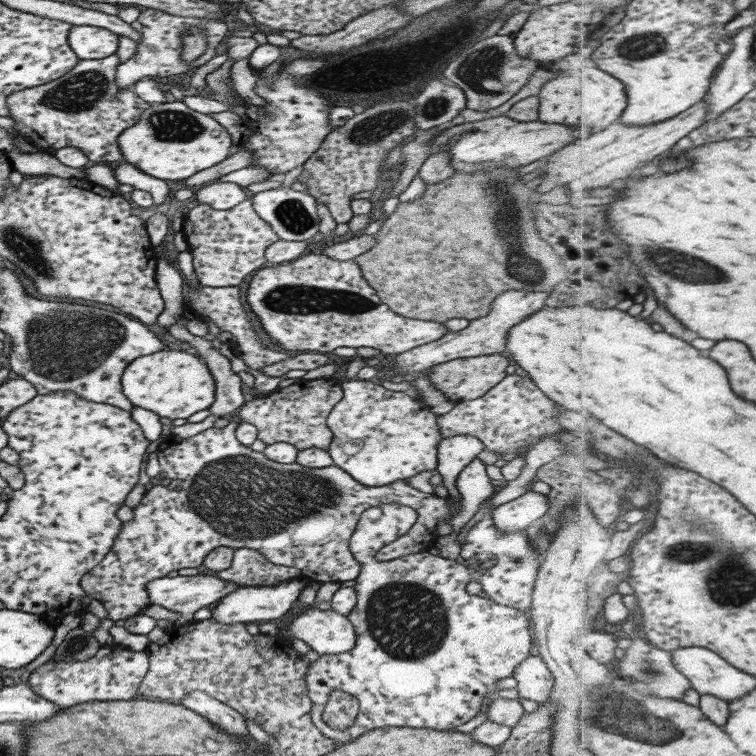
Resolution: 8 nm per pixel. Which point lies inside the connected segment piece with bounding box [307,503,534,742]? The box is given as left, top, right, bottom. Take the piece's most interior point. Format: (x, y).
(427, 652)

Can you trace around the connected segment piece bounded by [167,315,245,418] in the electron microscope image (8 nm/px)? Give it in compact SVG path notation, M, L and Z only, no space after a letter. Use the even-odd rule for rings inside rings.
M183 315L178 317L176 324L167 331L167 336L173 340L178 340L191 344L200 354L200 358L206 362L210 368L215 380L215 400L212 406L208 408L210 415L217 418L230 417L244 402L242 393L242 380L238 373L232 371L230 359L220 353L220 350L214 348L212 342L207 338L200 338L191 334L183 326L188 321Z

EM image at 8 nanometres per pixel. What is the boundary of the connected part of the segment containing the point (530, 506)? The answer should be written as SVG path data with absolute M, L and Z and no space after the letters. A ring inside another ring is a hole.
M528 490L514 500L498 505L489 516L502 534L526 530L548 511L548 496Z

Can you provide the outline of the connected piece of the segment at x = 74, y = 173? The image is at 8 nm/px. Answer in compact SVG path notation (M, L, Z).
M12 151L8 157L13 169L18 170L22 175L54 175L66 179L88 180L86 170L66 166L53 154L48 155L40 151L34 154L24 154Z

